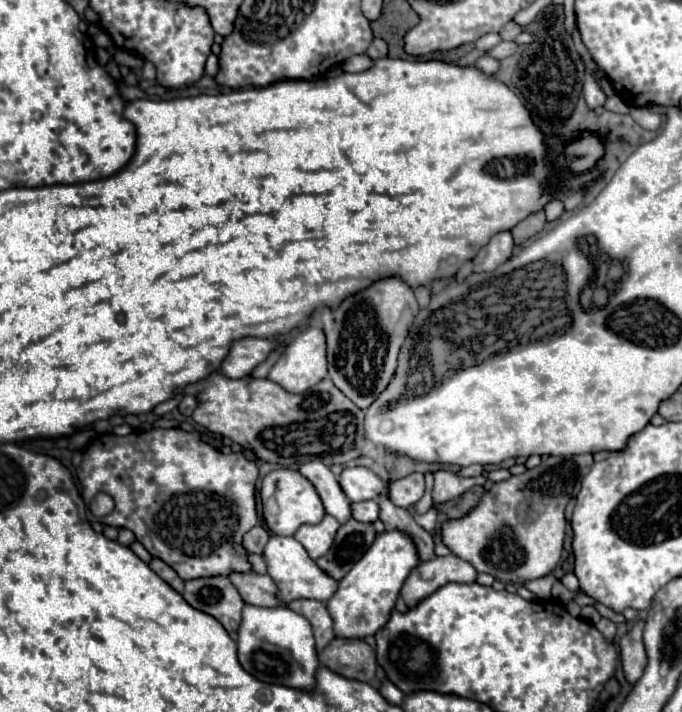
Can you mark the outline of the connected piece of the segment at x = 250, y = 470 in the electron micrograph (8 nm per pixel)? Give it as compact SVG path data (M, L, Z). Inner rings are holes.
M180 428L140 432L134 440L132 434L102 434L86 448L76 476L82 484L82 498L86 504L92 502L98 492L106 492L114 498L116 508L108 516L94 520L114 528L132 530L136 540L154 556L148 566L176 592L182 594L184 590L180 578L194 580L228 576L232 570L240 570L242 574L244 570L252 570L242 538L258 524L254 496L258 466L244 458L244 454L232 452L226 456L202 442L196 434Z

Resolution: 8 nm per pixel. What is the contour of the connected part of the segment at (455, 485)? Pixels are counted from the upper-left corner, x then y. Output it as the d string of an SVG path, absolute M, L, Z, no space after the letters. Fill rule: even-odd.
M436 470L432 498L434 498L434 502L444 502L444 500L460 496L462 492L466 492L472 486L484 485L486 480L483 476L465 478L458 476L452 470Z

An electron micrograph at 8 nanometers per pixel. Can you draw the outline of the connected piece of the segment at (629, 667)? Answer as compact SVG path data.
M636 622L634 628L620 640L622 668L630 686L634 686L640 680L640 674L644 674L644 666L646 666L642 628L644 628L644 622Z

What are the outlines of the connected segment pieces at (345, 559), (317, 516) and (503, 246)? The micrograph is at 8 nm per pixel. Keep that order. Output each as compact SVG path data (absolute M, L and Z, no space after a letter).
M350 518L346 524L340 526L328 554L318 558L316 564L326 574L340 580L364 556L364 552L372 546L374 538L376 538L376 530L372 524L362 524Z
M278 468L266 474L262 480L260 496L262 496L266 526L278 536L292 536L302 524L318 524L324 516L324 506L320 502L320 496L316 494L314 486L298 470Z
M500 232L496 234L474 258L474 270L476 272L486 272L486 270L496 270L496 266L502 266L514 252L514 240L510 232Z

